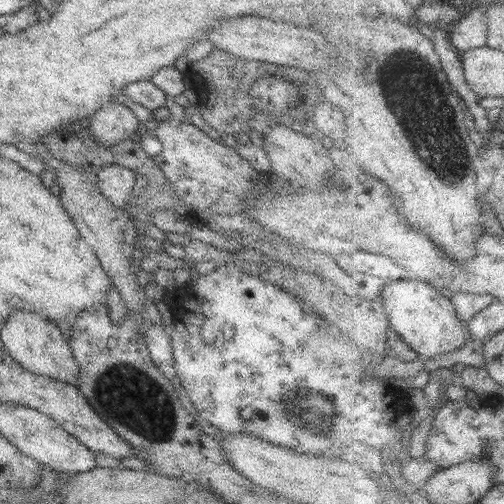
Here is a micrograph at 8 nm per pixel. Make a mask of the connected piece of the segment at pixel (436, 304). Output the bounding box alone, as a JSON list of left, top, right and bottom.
[379,280,471,360]

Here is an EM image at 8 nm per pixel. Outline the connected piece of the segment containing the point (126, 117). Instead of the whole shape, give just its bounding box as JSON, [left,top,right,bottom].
[88,100,139,148]

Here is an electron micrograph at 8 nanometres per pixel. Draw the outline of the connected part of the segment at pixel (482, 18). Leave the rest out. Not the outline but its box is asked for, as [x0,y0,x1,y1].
[449,7,488,54]

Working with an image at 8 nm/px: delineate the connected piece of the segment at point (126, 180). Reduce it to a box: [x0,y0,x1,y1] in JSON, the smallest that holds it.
[95,164,135,209]

